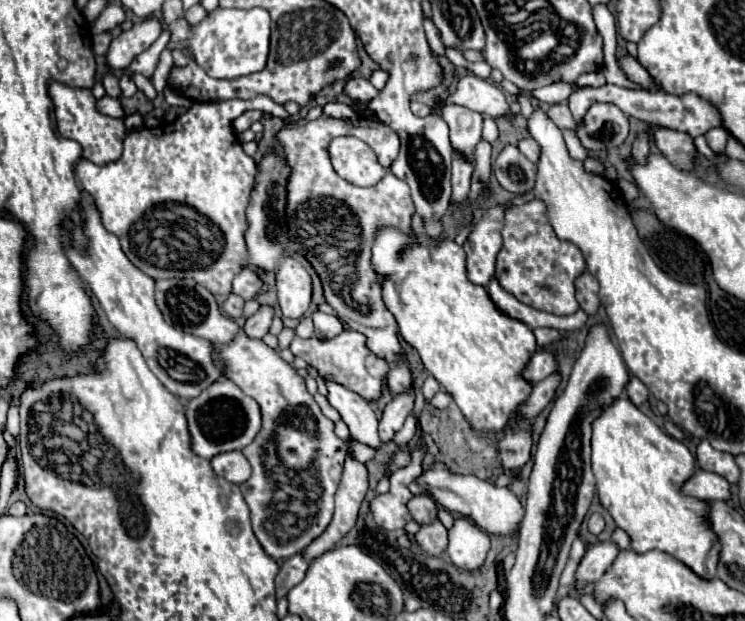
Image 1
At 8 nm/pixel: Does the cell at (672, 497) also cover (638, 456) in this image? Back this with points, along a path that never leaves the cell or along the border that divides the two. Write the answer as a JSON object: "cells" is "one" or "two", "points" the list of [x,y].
{"cells":"one","points":[[649,480]]}

